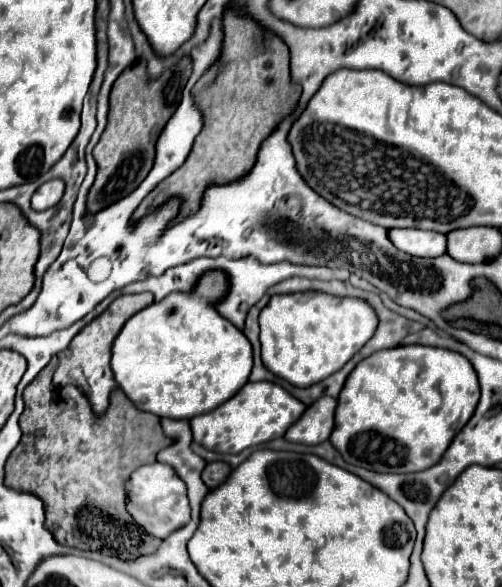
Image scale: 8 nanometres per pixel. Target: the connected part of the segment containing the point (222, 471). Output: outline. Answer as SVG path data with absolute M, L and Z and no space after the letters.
M211 462L203 468L203 482L207 484L207 488L217 488L219 484L225 482L225 478L229 476L231 468L225 462Z

